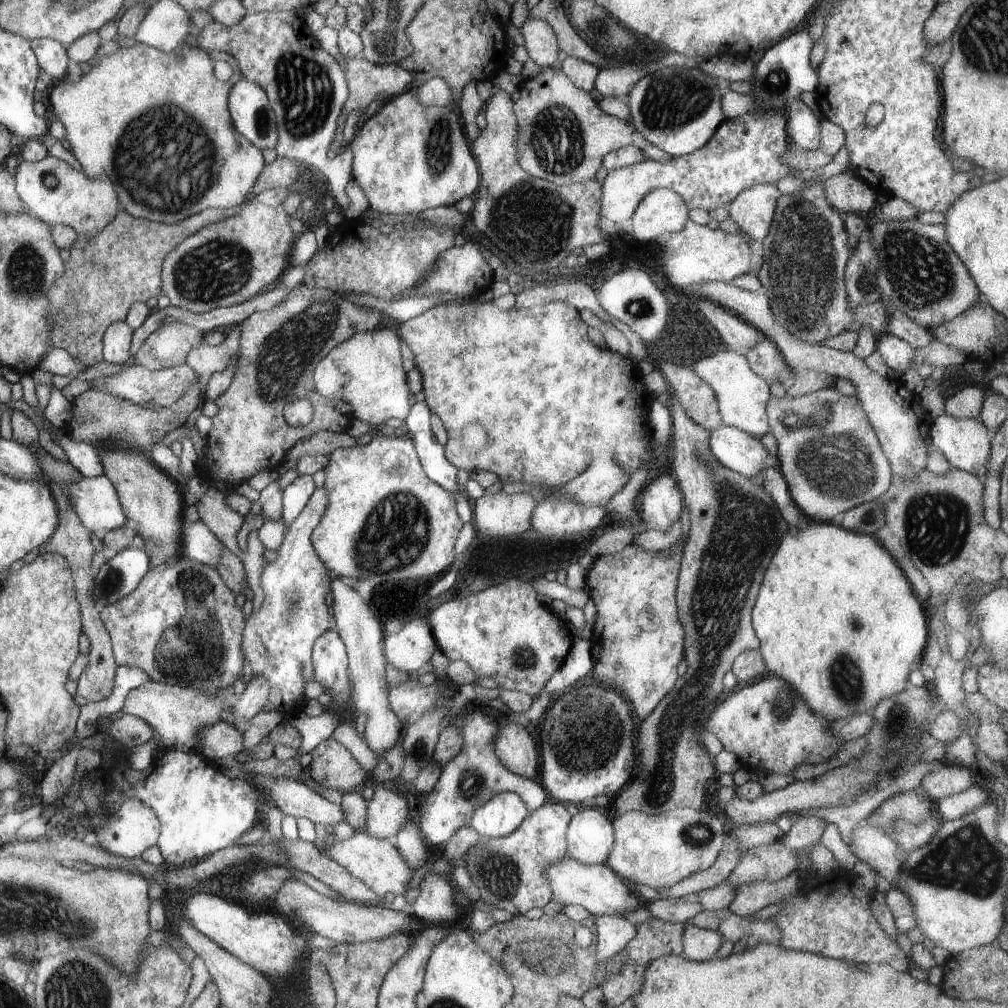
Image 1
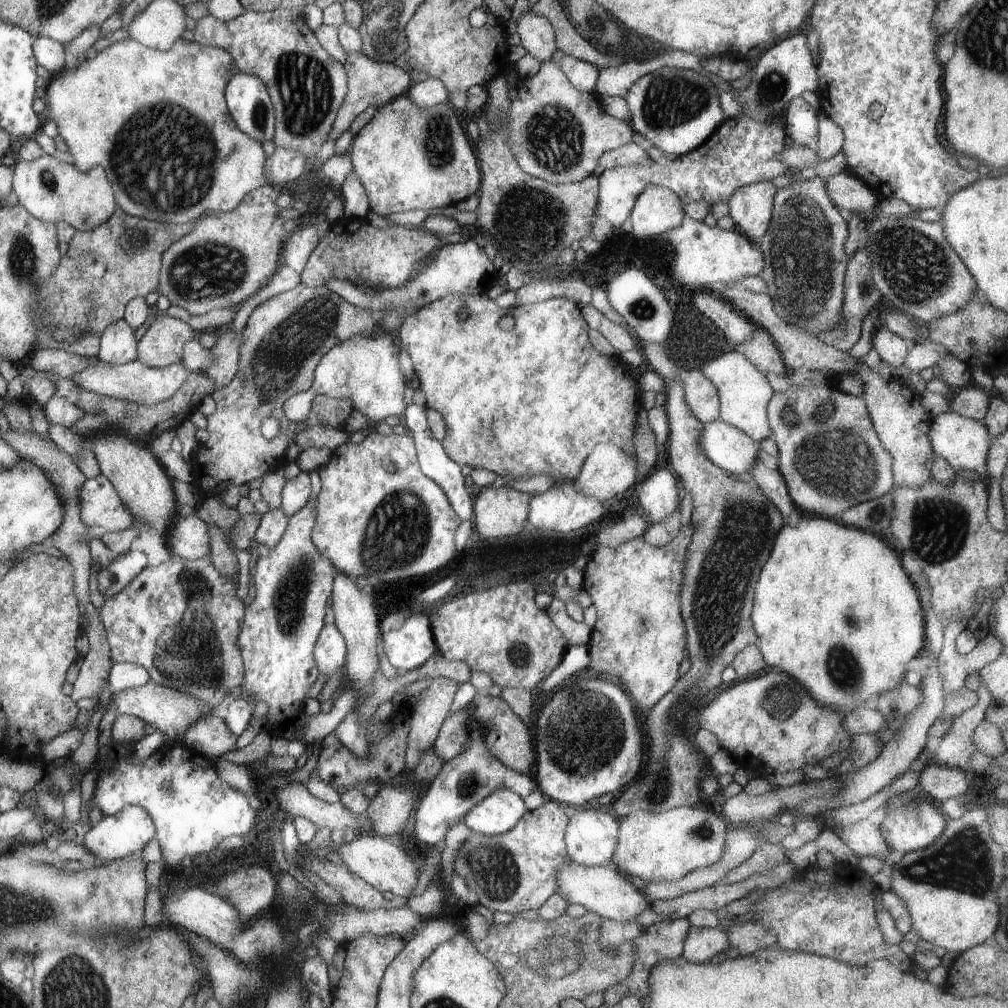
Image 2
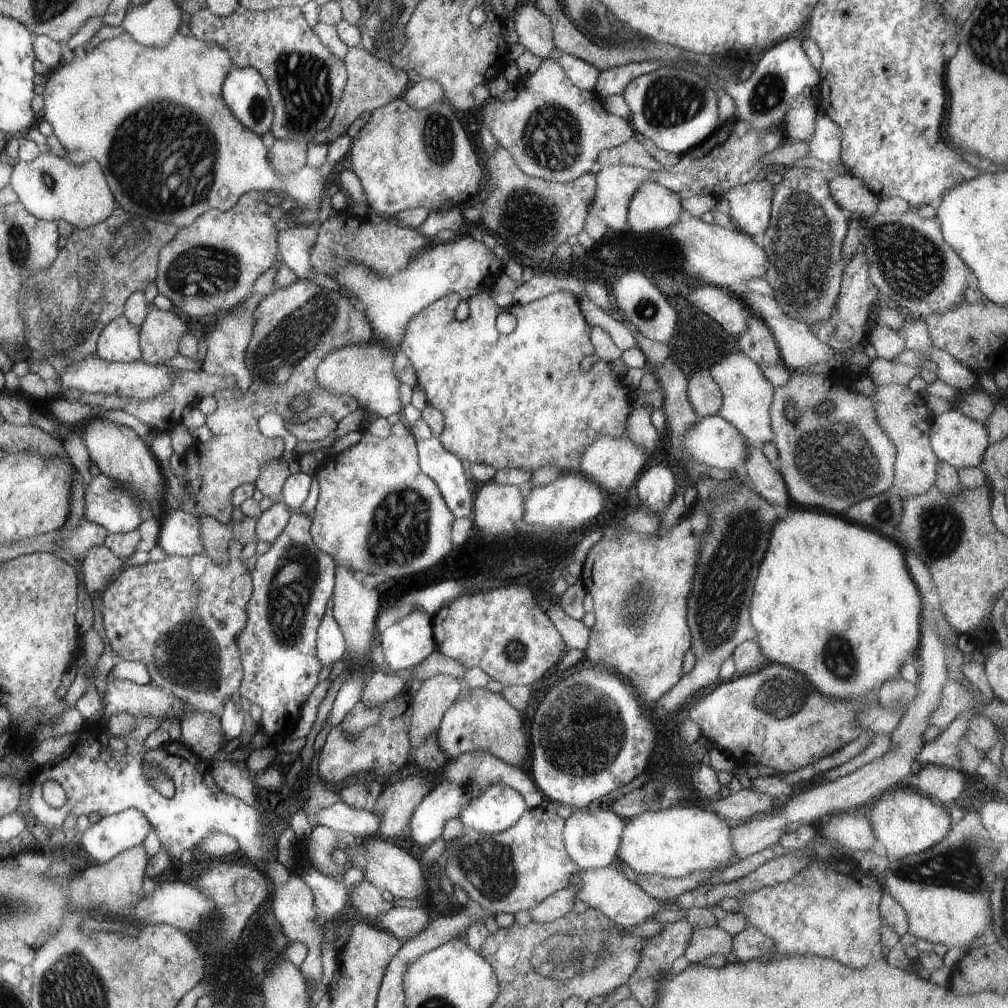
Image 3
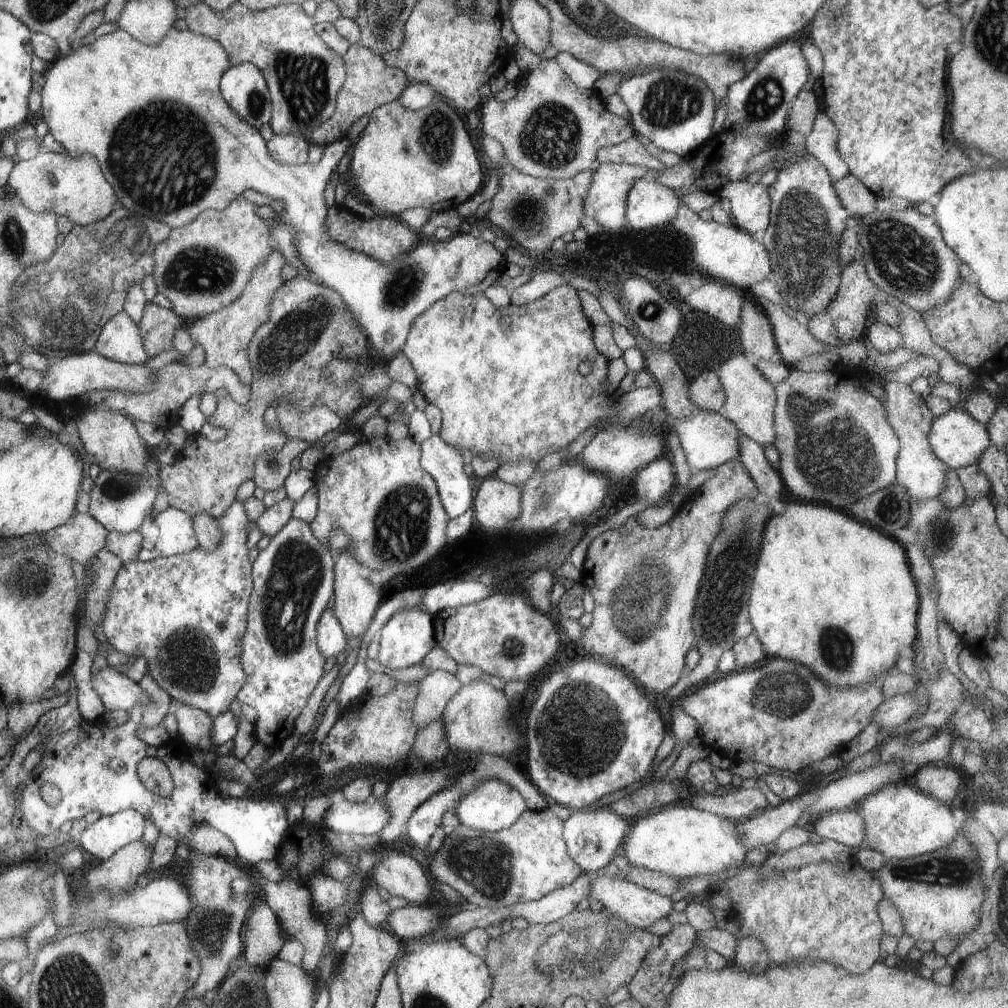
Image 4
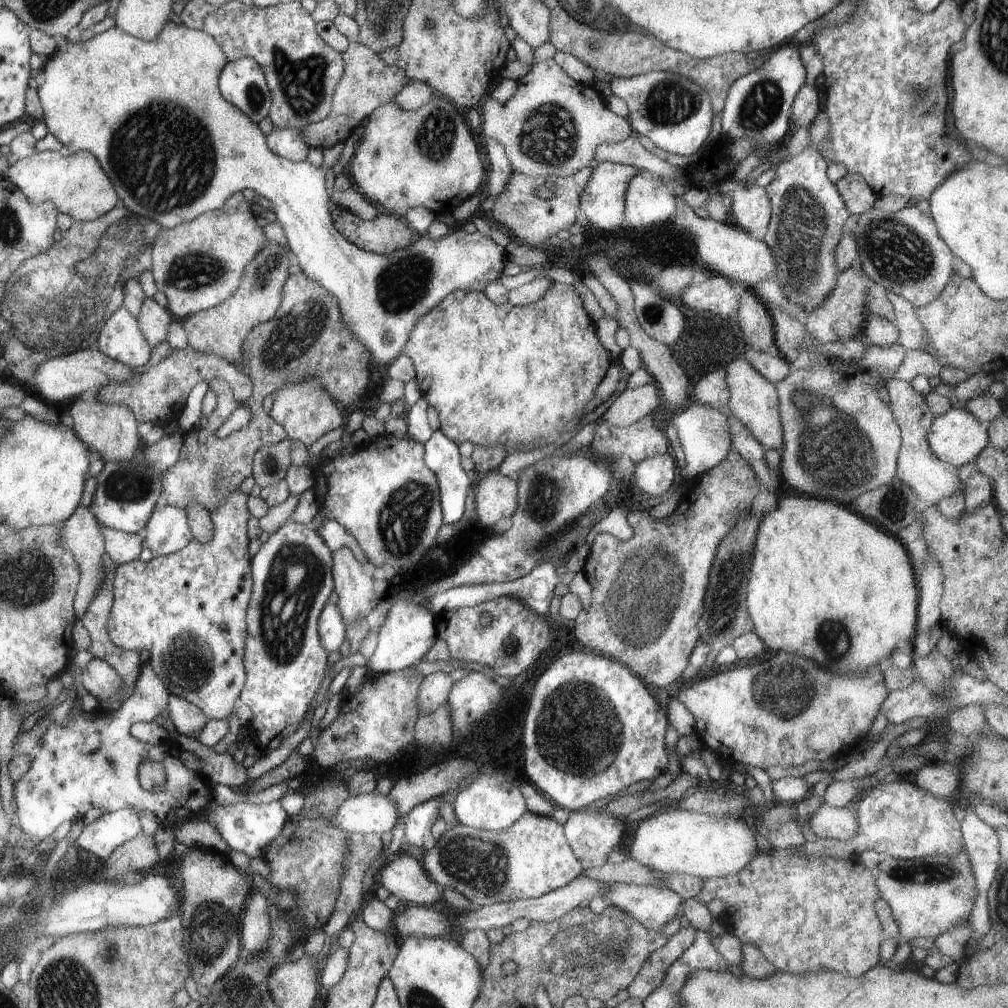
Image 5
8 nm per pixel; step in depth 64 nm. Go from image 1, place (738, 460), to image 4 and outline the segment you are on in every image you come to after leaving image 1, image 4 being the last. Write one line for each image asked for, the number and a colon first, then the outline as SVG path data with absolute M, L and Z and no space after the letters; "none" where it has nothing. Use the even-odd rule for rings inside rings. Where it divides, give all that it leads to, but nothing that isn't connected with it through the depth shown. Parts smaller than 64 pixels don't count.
2: M719 420L703 424L699 442L705 458L729 474L751 472L759 460L759 442Z
3: M719 414L715 418L697 418L697 422L691 428L687 428L687 434L683 440L693 462L709 468L719 468L719 470L723 468L739 476L745 474L745 458L747 458L749 442L733 424L725 422Z
4: M693 406L693 414L687 416L685 420L675 420L671 416L665 418L665 422L669 424L671 432L677 434L683 454L685 454L685 462L691 468L691 472L697 470L707 470L707 468L719 468L723 464L727 464L729 460L735 460L739 456L739 430L733 422L729 422L727 418L723 418L721 414L713 414L713 412L703 412L699 408Z

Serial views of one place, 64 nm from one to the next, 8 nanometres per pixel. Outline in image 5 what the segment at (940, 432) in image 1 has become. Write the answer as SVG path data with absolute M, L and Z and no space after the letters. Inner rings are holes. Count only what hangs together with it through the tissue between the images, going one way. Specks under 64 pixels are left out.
M951 406L943 416L937 416L925 436L929 442L931 452L945 464L951 464L955 468L961 468L965 464L973 464L977 454L989 446L989 436L987 436L987 424L981 424L973 414L967 410L961 410L959 406Z

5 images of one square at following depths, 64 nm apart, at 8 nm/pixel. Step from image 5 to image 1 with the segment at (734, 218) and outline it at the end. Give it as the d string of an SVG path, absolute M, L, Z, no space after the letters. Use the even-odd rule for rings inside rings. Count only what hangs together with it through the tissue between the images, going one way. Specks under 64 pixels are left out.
M761 184L737 194L729 206L729 218L739 226L745 238L765 240L775 216L775 204L781 192L775 186Z

